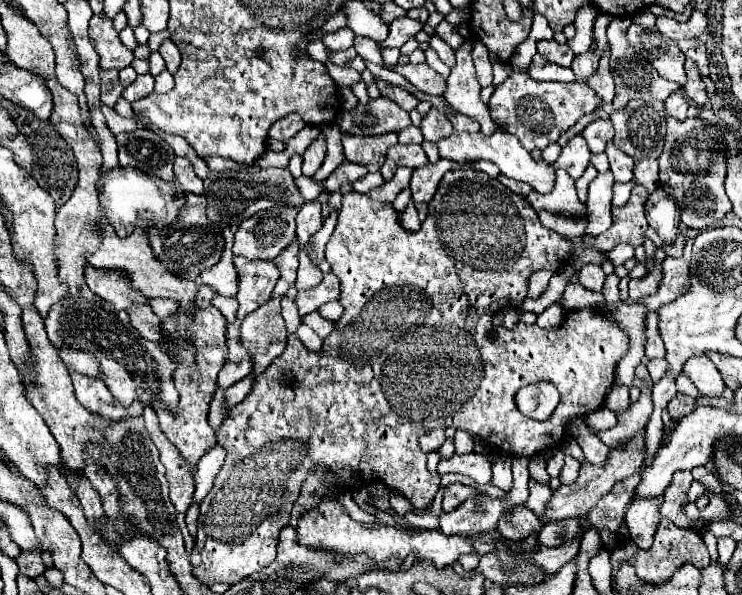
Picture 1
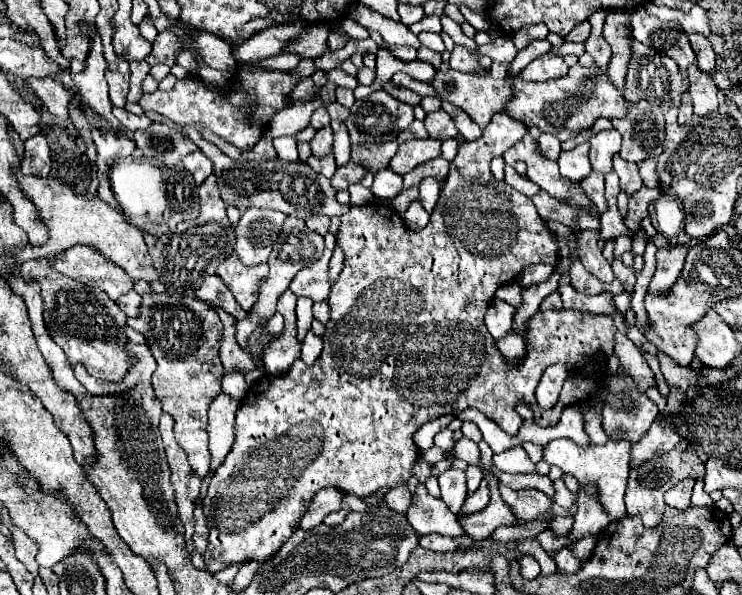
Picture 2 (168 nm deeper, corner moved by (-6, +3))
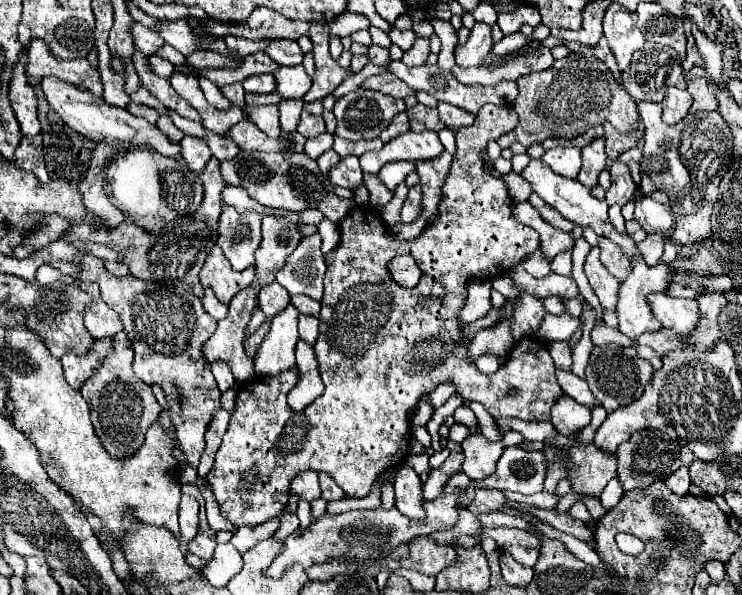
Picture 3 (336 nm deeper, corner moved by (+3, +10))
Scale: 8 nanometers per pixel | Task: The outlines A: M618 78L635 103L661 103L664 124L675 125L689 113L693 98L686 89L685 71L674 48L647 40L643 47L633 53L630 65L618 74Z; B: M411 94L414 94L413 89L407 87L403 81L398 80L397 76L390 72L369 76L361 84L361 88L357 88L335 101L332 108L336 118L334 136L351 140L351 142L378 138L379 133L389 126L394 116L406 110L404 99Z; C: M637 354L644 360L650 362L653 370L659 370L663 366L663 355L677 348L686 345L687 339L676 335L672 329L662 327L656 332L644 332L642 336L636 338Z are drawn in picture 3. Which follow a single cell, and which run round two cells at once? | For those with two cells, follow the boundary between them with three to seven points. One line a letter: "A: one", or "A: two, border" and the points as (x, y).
A: two, border (685, 89), (670, 86), (663, 94), (661, 102)
B: two, border (361, 88), (373, 89), (403, 99)
C: two, border (637, 345), (649, 345), (661, 357)

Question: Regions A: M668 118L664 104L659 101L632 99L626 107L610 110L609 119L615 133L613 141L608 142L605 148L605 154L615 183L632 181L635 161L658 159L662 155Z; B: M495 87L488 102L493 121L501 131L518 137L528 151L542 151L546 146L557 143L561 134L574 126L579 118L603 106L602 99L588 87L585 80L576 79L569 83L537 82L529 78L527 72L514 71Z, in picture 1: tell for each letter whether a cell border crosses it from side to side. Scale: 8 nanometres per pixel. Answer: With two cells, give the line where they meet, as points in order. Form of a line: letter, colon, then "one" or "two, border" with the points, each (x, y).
A: two, border (613, 141), (617, 147), (634, 161)
B: one

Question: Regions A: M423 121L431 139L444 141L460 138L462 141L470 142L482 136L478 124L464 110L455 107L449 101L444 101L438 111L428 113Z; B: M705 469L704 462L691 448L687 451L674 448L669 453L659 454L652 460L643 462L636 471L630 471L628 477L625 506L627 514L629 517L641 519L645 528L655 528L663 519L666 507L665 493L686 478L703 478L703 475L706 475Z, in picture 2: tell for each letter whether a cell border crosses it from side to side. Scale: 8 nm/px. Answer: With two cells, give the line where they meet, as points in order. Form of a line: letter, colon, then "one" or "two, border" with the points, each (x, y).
A: two, border (441, 109), (452, 119), (460, 137)
B: one

